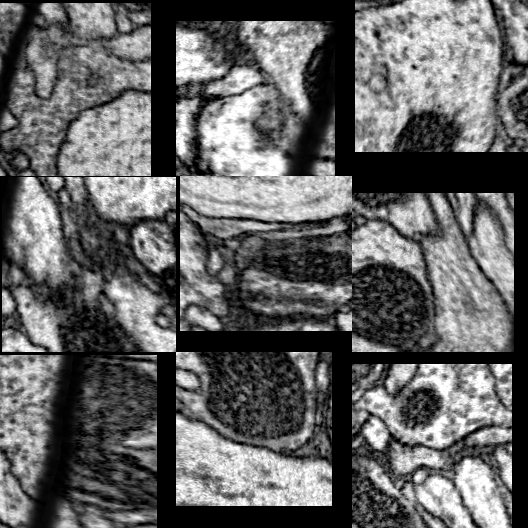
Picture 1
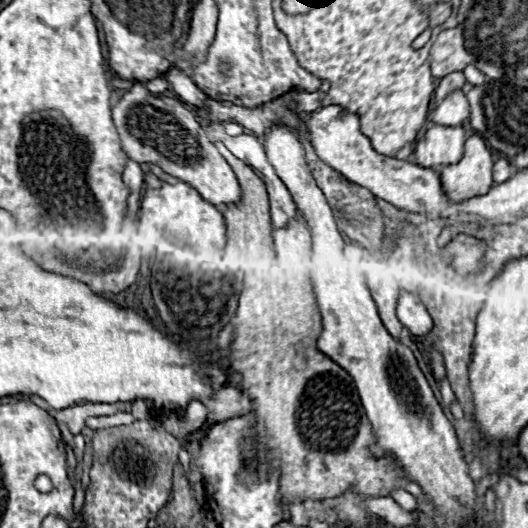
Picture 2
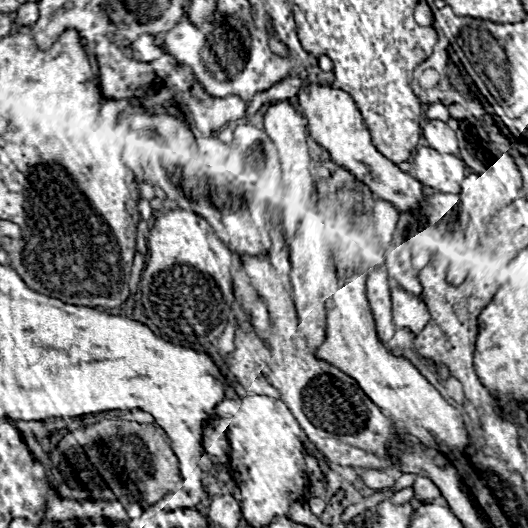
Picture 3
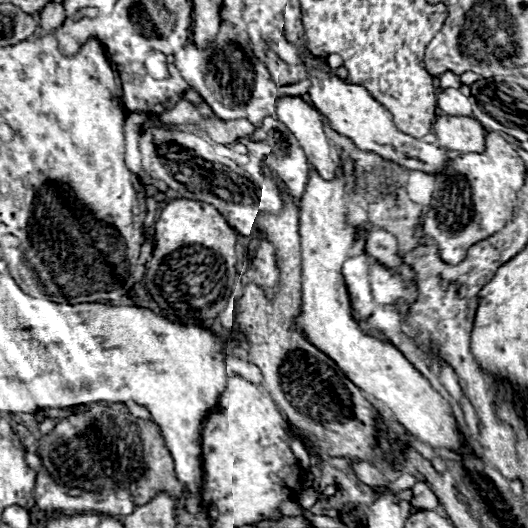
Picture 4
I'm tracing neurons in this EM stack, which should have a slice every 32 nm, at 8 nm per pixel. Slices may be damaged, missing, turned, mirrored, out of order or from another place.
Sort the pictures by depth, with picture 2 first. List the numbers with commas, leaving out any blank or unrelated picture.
2, 1, 3, 4

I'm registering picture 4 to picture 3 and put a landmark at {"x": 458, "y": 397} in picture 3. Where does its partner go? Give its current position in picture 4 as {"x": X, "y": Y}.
{"x": 453, "y": 388}

